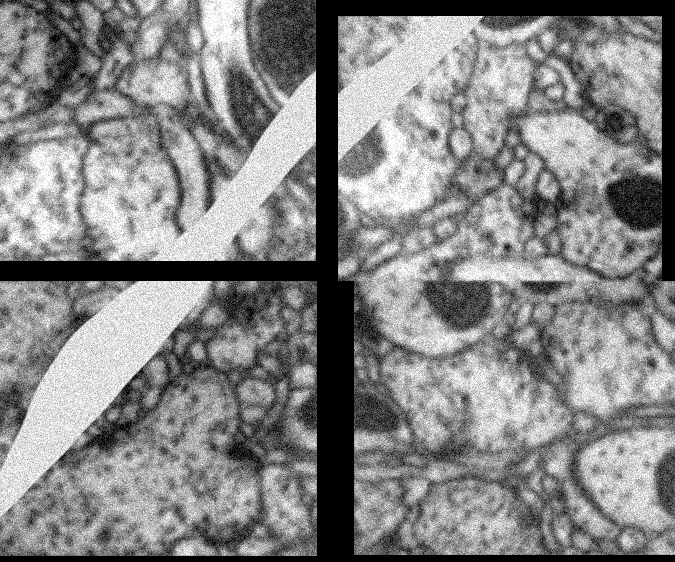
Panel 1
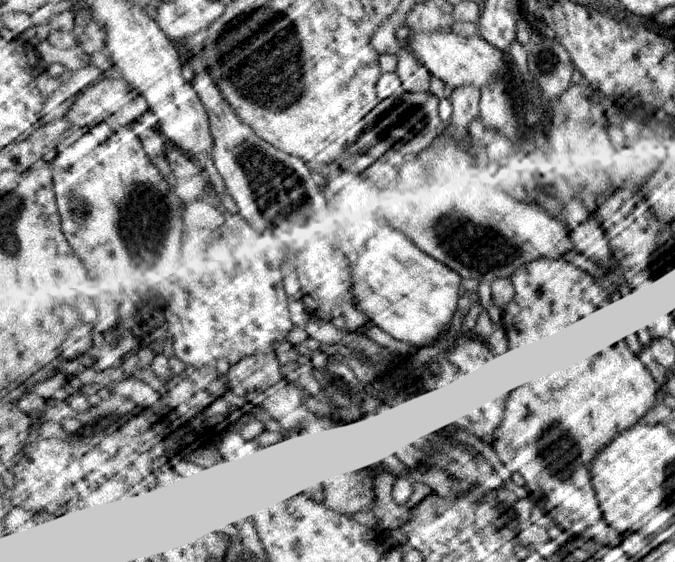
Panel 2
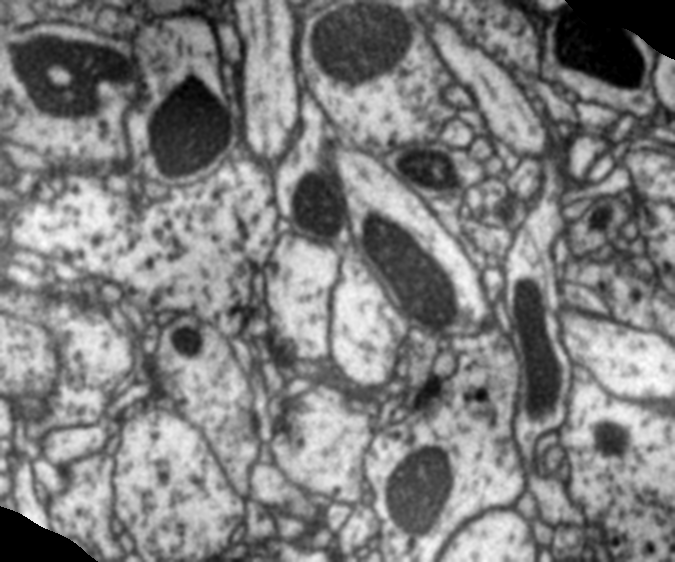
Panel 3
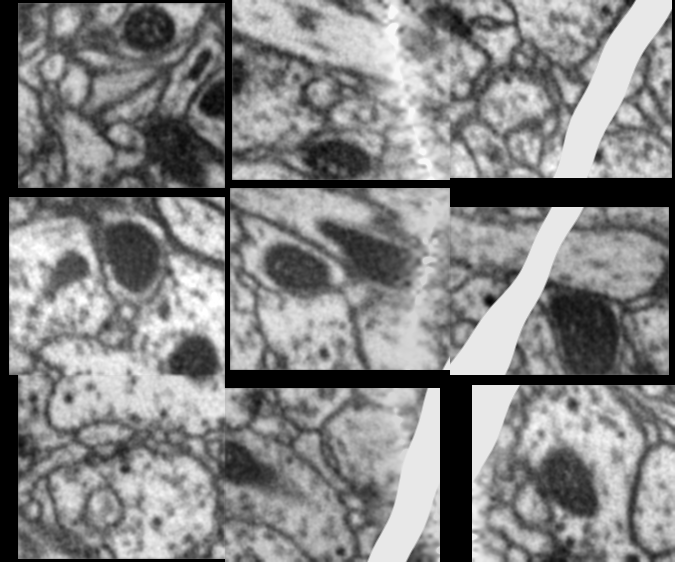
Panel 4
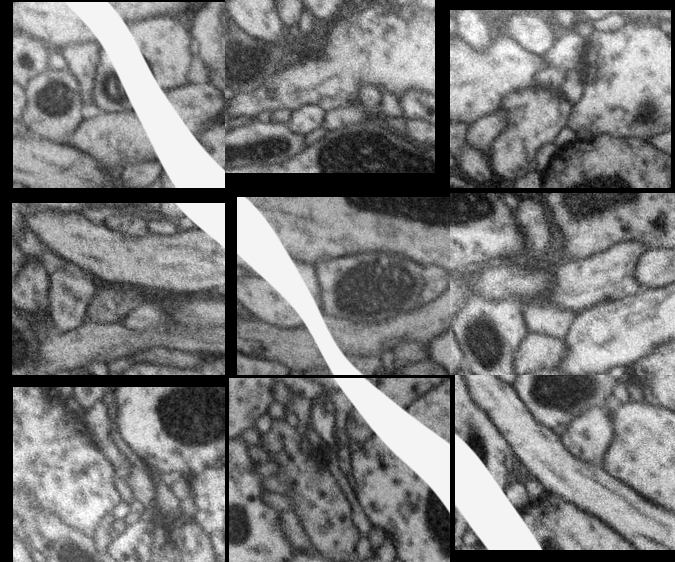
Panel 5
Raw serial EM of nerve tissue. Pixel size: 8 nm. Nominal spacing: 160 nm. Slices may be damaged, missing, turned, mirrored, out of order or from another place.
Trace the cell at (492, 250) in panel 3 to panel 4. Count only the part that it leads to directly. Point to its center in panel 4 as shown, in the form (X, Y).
(462, 168)

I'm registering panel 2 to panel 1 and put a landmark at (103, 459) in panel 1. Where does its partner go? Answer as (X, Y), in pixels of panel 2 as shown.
(99, 439)

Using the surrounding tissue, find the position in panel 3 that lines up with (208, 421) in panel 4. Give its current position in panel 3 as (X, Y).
(157, 307)

